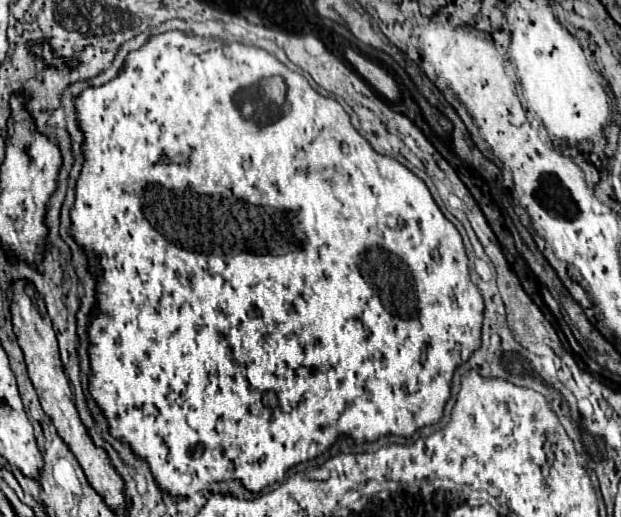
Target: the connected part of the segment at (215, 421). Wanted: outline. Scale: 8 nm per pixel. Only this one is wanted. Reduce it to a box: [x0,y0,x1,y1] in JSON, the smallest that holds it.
[71,32,483,498]

